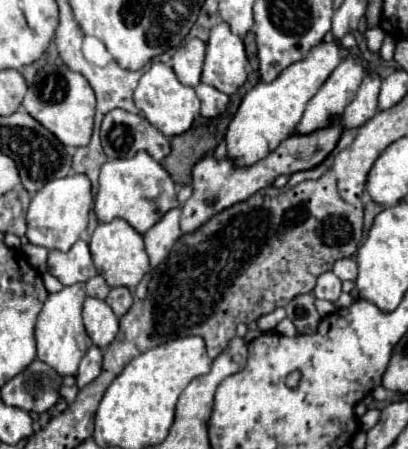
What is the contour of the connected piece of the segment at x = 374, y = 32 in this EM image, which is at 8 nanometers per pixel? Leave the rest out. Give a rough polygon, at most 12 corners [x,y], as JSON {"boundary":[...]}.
{"boundary":[[376,26],[366,30],[370,52],[378,54],[384,32]]}

